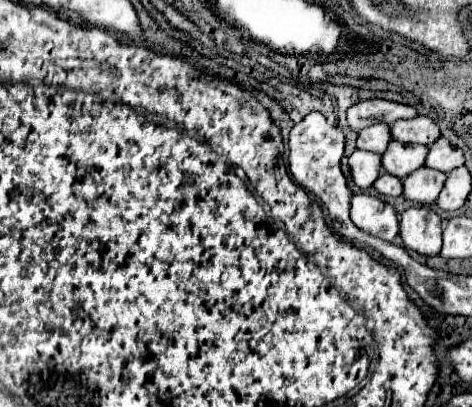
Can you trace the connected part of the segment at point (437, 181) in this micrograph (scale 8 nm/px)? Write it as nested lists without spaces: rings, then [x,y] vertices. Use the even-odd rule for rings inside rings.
[[[422,166],[416,172],[408,174],[408,178],[404,180],[404,198],[420,206],[428,206],[438,198],[444,182],[446,182],[444,172]]]

